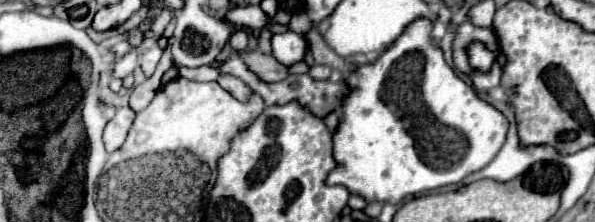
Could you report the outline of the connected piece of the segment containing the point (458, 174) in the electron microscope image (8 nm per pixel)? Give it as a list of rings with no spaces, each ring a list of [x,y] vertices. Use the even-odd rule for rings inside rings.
[[[418,17],[416,21],[412,21],[404,29],[404,33],[392,45],[388,45],[388,49],[382,55],[378,55],[376,61],[360,65],[360,67],[356,67],[352,73],[348,73],[344,77],[346,95],[342,97],[342,119],[340,119],[338,129],[334,131],[334,161],[336,161],[336,167],[326,177],[328,185],[342,185],[342,187],[348,189],[350,195],[360,195],[368,203],[370,201],[380,201],[380,203],[392,203],[392,205],[396,205],[398,201],[402,201],[408,195],[416,195],[416,193],[424,193],[424,191],[430,191],[430,189],[436,189],[436,187],[460,183],[464,177],[468,177],[468,175],[484,169],[498,155],[498,151],[502,149],[506,133],[508,133],[508,127],[510,127],[506,115],[500,113],[488,101],[480,99],[478,93],[476,93],[476,89],[472,85],[468,85],[464,79],[460,79],[458,73],[444,61],[442,49],[438,47],[438,43],[432,37],[432,27],[434,27],[434,23],[430,19]]]

